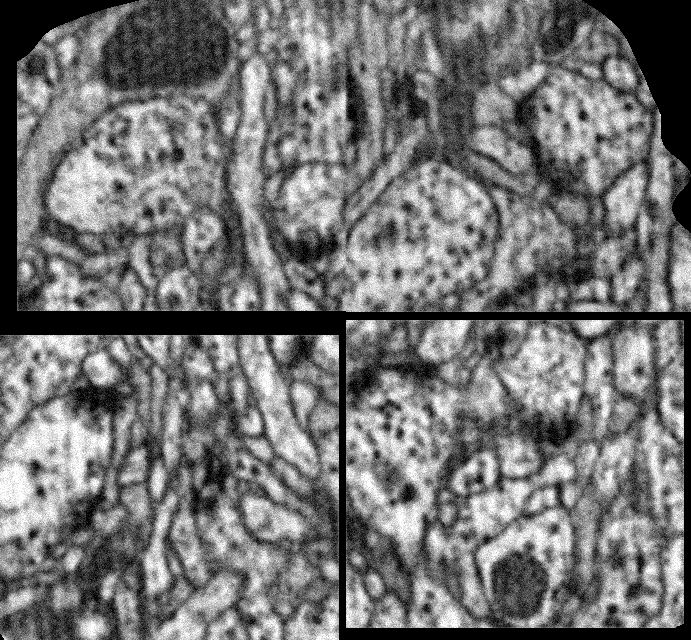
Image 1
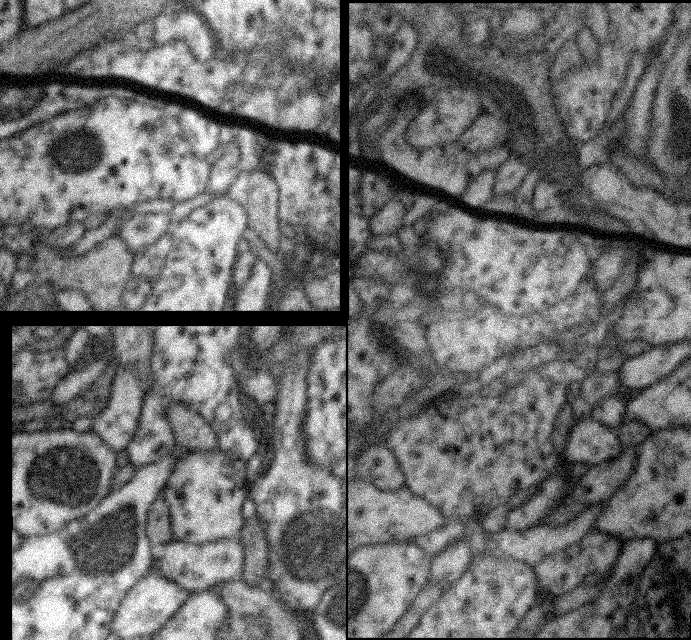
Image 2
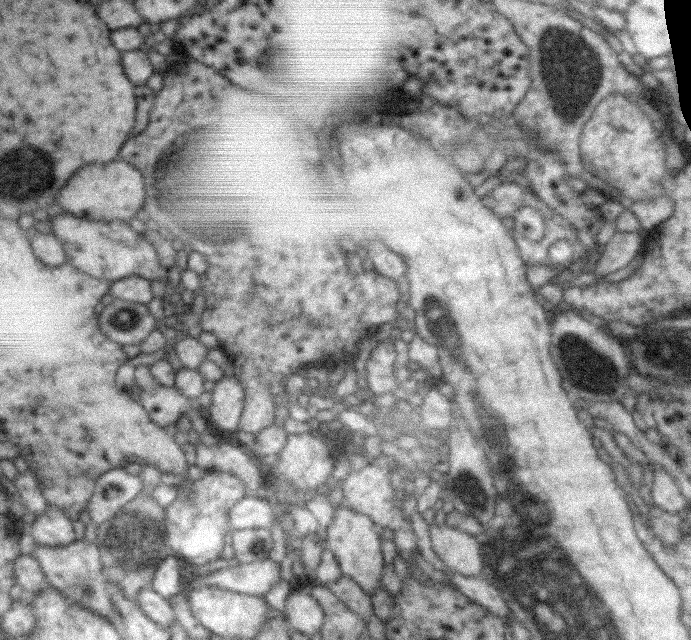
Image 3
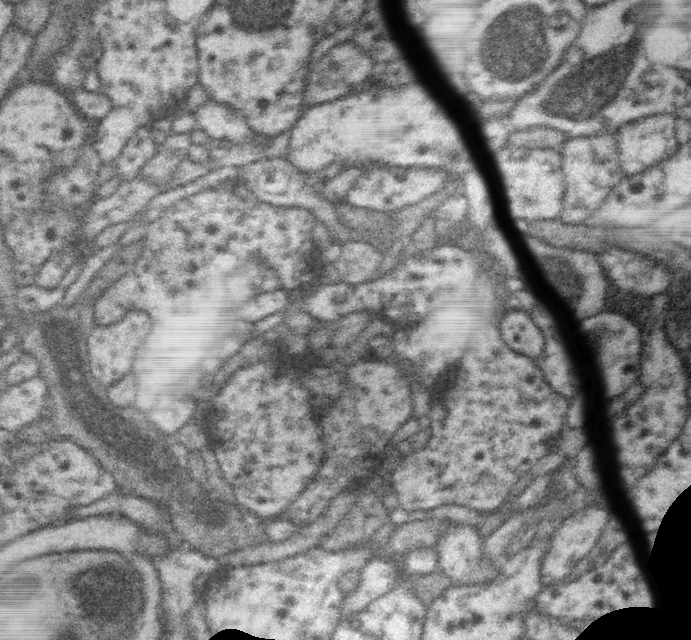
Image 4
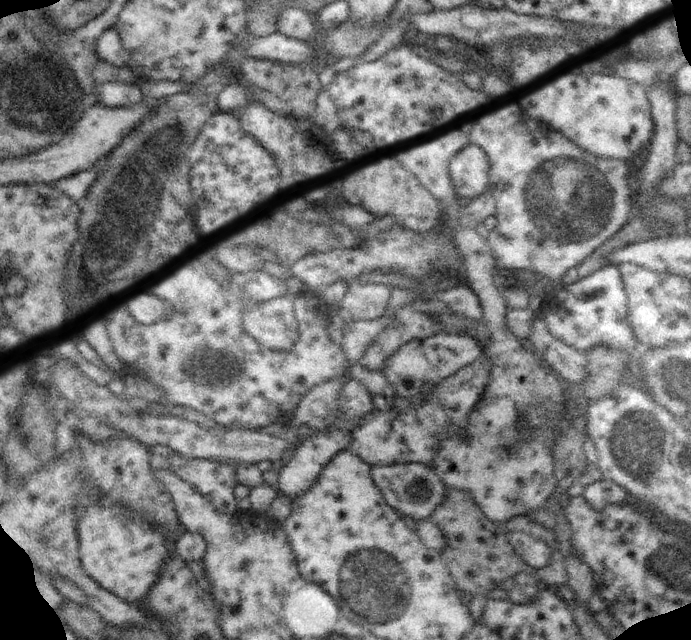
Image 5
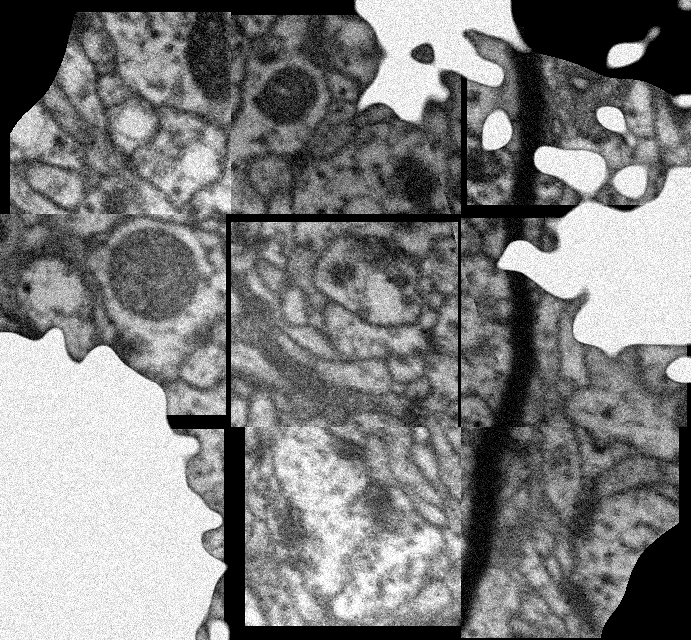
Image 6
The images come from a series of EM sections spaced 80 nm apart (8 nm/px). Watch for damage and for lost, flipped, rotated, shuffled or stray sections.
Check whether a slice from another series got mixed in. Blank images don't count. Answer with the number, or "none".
3

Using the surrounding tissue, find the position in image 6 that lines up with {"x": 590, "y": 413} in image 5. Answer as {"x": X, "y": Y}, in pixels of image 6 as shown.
{"x": 301, "y": 144}

